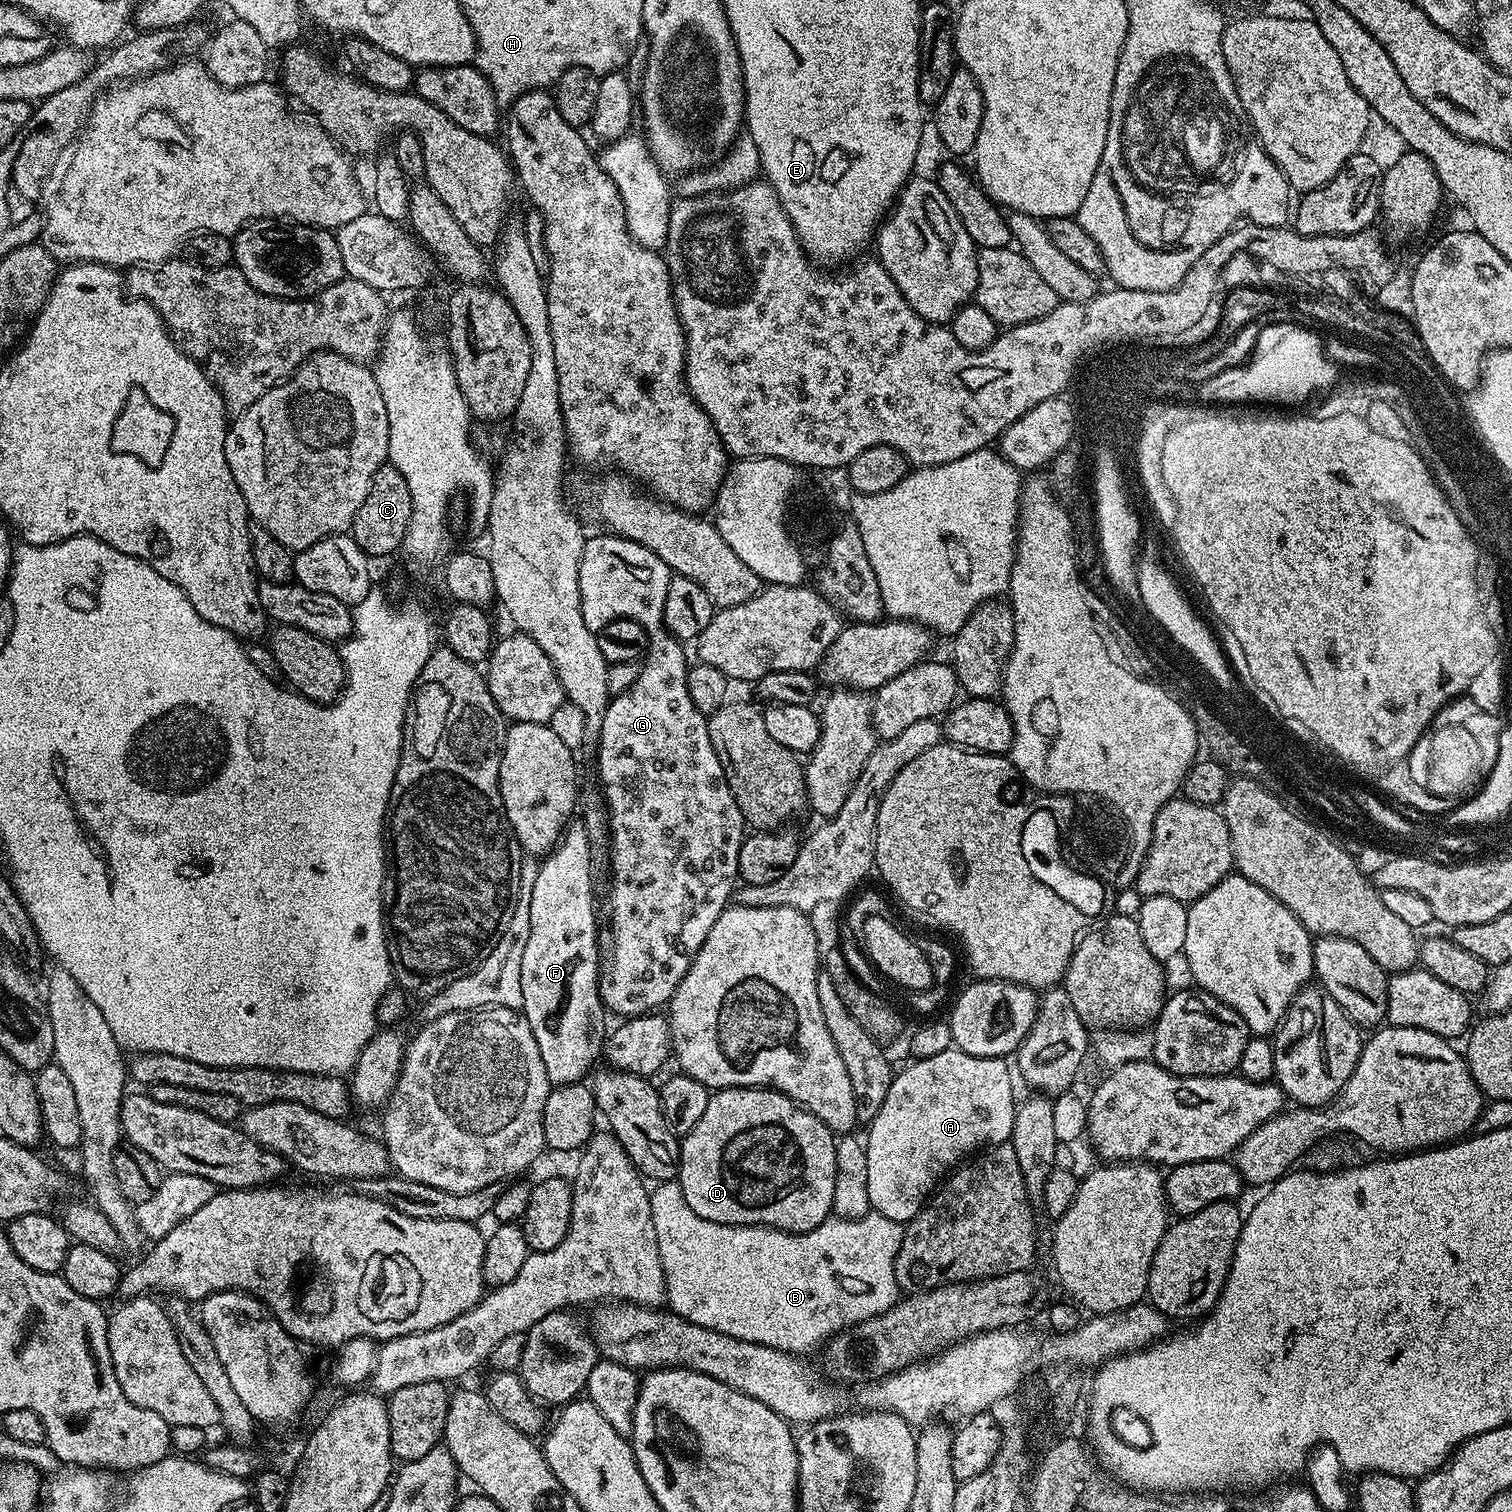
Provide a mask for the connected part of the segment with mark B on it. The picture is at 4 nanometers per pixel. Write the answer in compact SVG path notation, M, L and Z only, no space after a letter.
M660 1182L651 1189L652 1217L654 1218L654 1230L658 1238L658 1254L662 1258L664 1267L664 1281L668 1287L666 1304L671 1311L684 1320L694 1322L698 1326L706 1326L715 1332L721 1332L727 1336L733 1336L746 1342L754 1342L762 1346L777 1348L783 1352L793 1354L806 1354L815 1344L823 1345L825 1341L845 1331L854 1324L861 1324L875 1316L881 1316L886 1310L892 1308L898 1296L892 1291L897 1291L896 1282L896 1255L900 1249L900 1243L904 1237L904 1228L898 1222L886 1218L882 1214L869 1211L857 1220L843 1218L829 1218L823 1220L814 1230L809 1232L781 1232L779 1228L767 1226L737 1226L735 1224L715 1224L709 1220L698 1218L690 1206L686 1206L686 1198L682 1194L679 1183Z

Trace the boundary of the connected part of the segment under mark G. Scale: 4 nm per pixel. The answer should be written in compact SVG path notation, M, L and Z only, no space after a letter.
M603 534L604 536L589 535L584 541L580 569L578 570L578 590L580 591L580 605L582 606L582 618L586 626L596 632L606 622L618 618L630 618L638 622L646 630L648 635L648 650L640 664L640 673L630 686L620 696L609 699L608 709L604 711L604 721L600 727L598 745L600 749L596 752L596 772L604 783L604 796L602 803L608 813L608 830L610 833L610 845L612 844L612 881L608 884L608 944L606 948L606 959L602 964L602 975L600 978L600 999L609 1013L612 1012L616 1018L631 1018L651 1013L659 1006L667 1005L676 993L676 987L682 982L686 970L690 970L692 959L698 954L702 942L706 942L706 934L718 922L718 918L729 907L732 899L732 891L738 884L740 867L738 856L740 848L744 844L746 825L742 810L738 810L738 802L734 802L734 794L728 785L728 779L724 773L722 762L710 742L708 733L708 721L696 709L694 702L690 702L690 690L688 689L689 661L684 661L685 645L676 637L671 636L668 629L664 627L664 607L666 606L666 594L674 575L671 568L658 558L646 546L642 546L633 540L627 540L624 536Z

